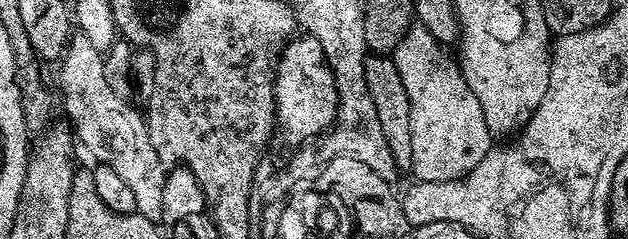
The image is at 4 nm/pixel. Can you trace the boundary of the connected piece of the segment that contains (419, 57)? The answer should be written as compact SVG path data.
M421 23L411 24L404 39L392 54L400 79L404 79L404 91L408 91L410 126L412 127L412 173L418 181L454 181L471 173L492 147L492 134L484 123L484 111L480 99L472 95L472 87L464 79L459 62L449 57L447 50Z

